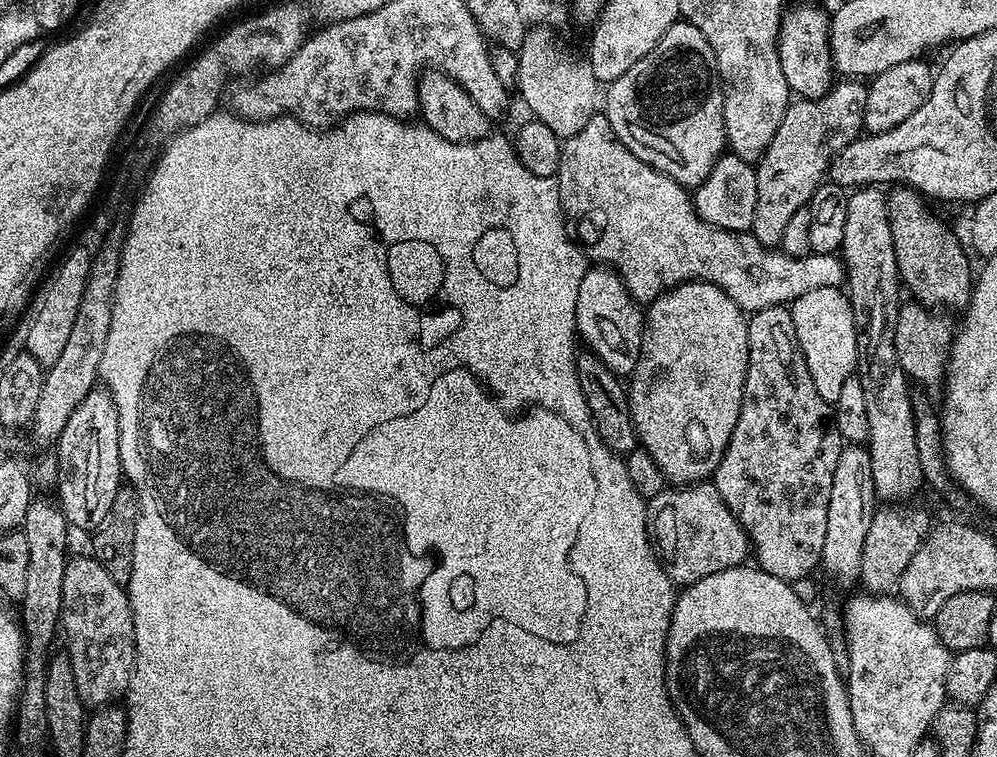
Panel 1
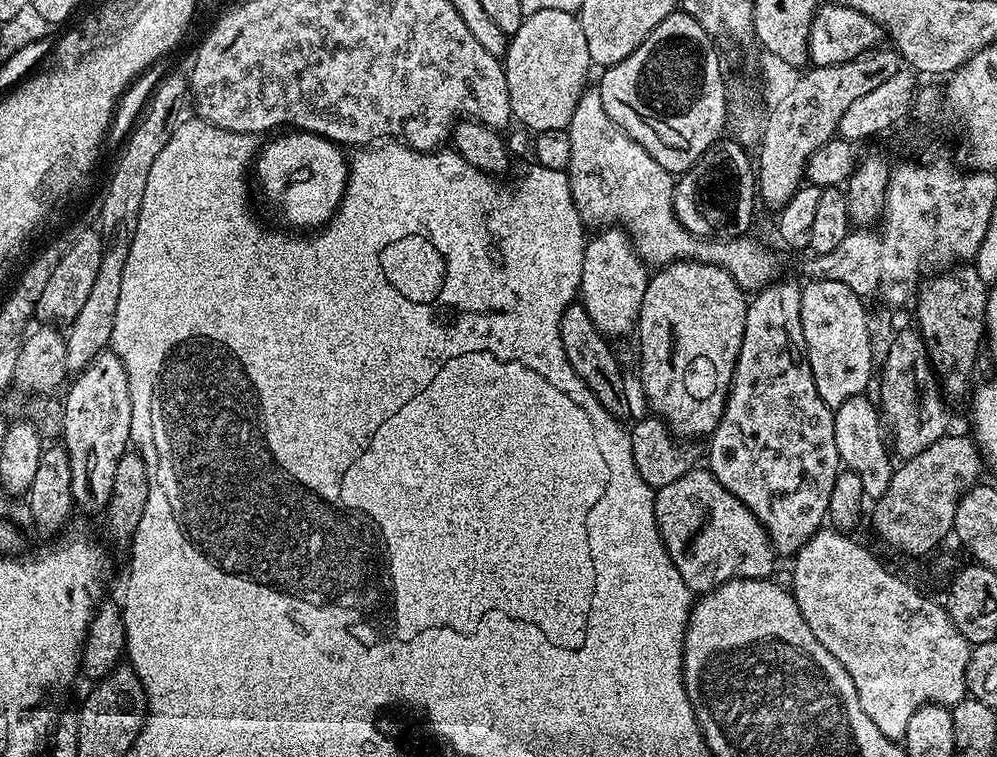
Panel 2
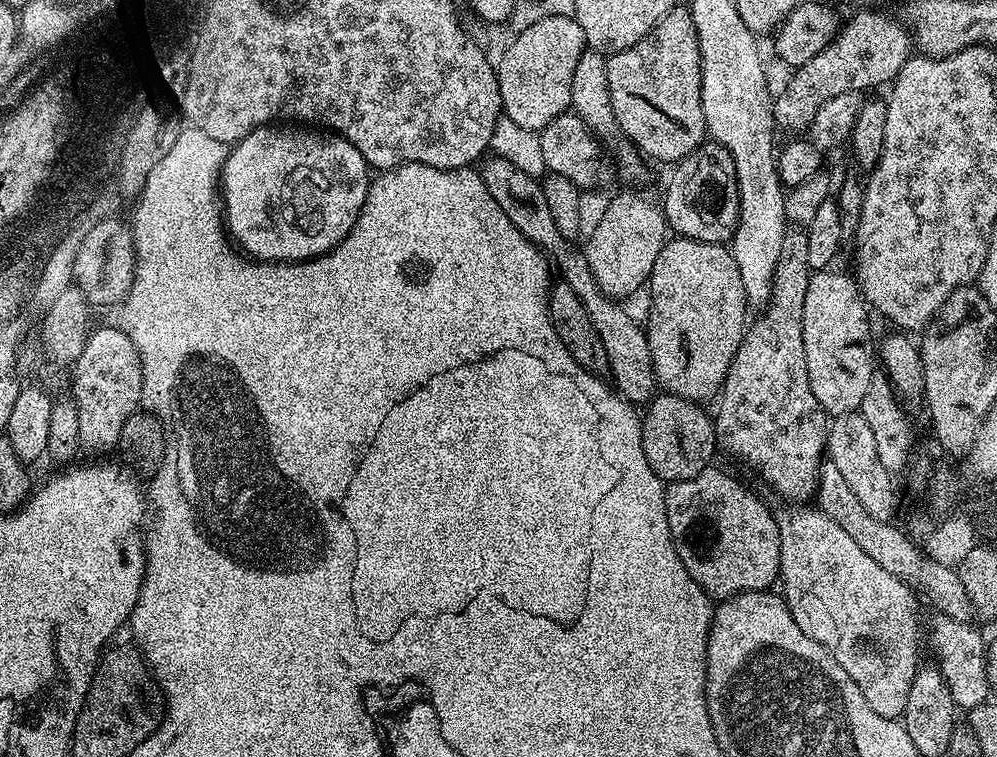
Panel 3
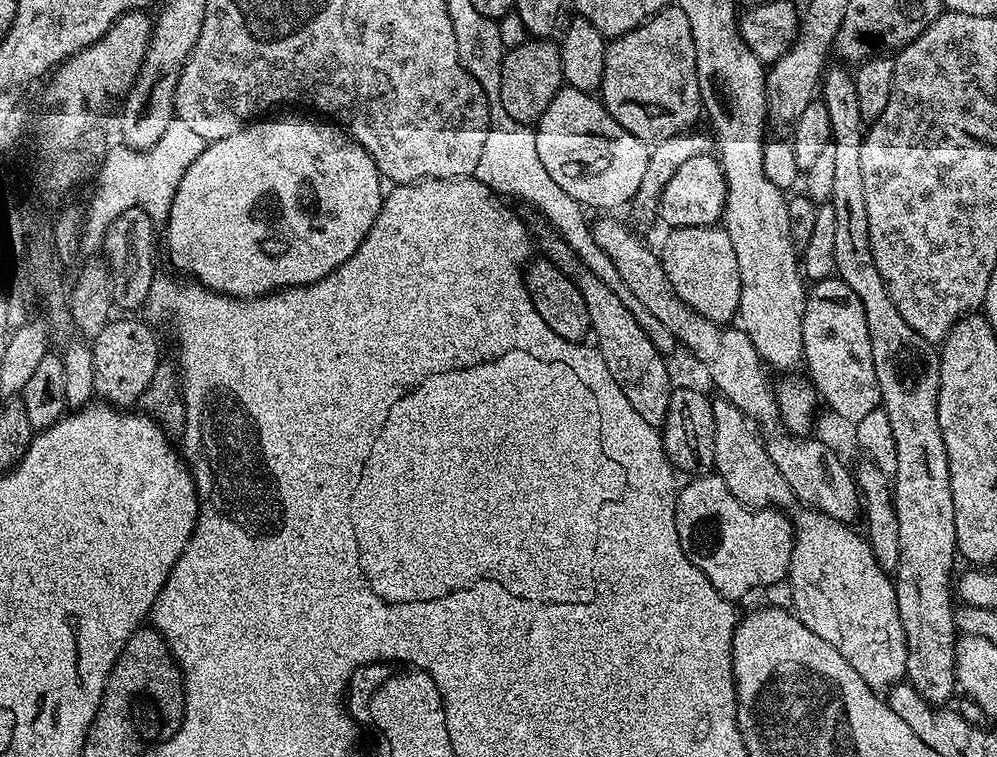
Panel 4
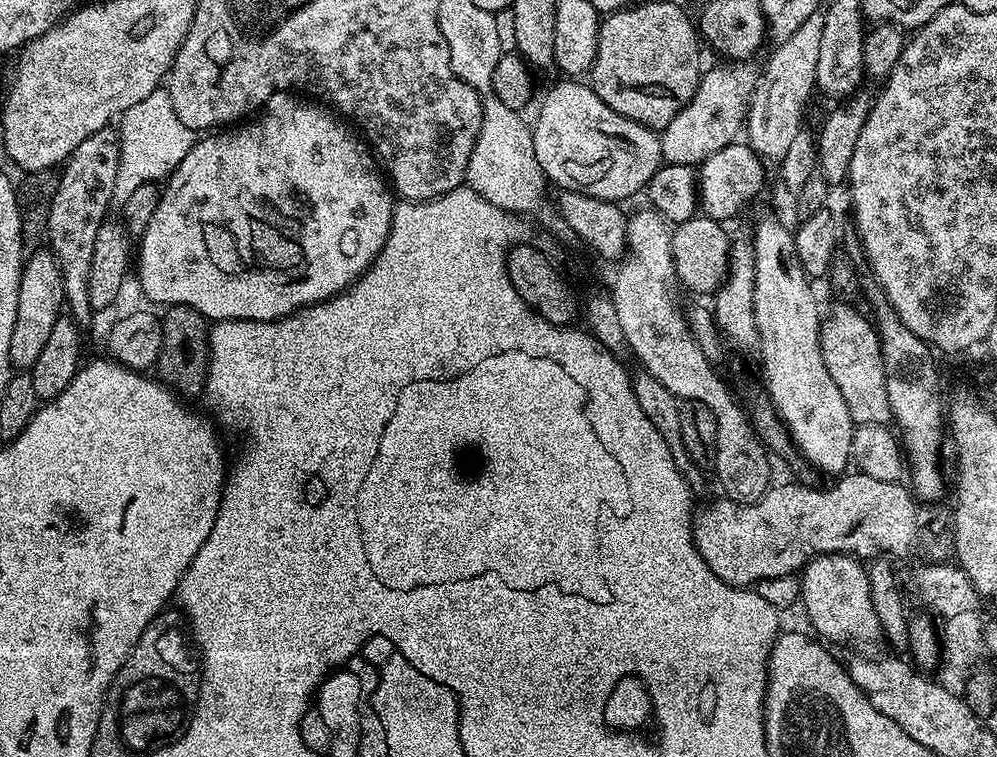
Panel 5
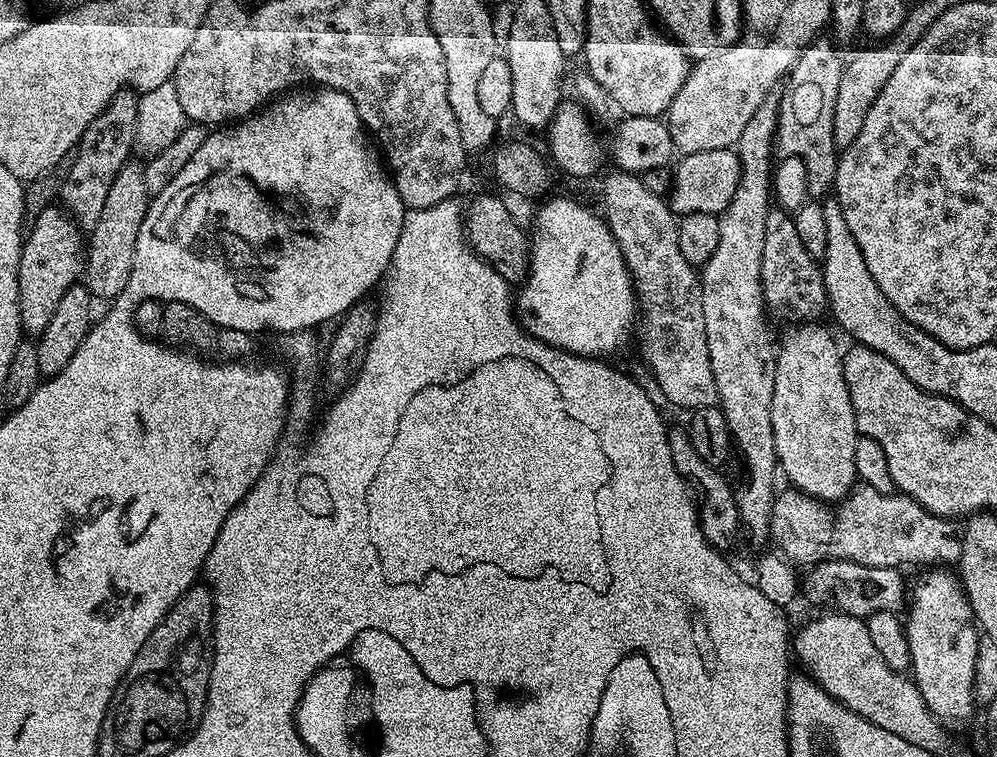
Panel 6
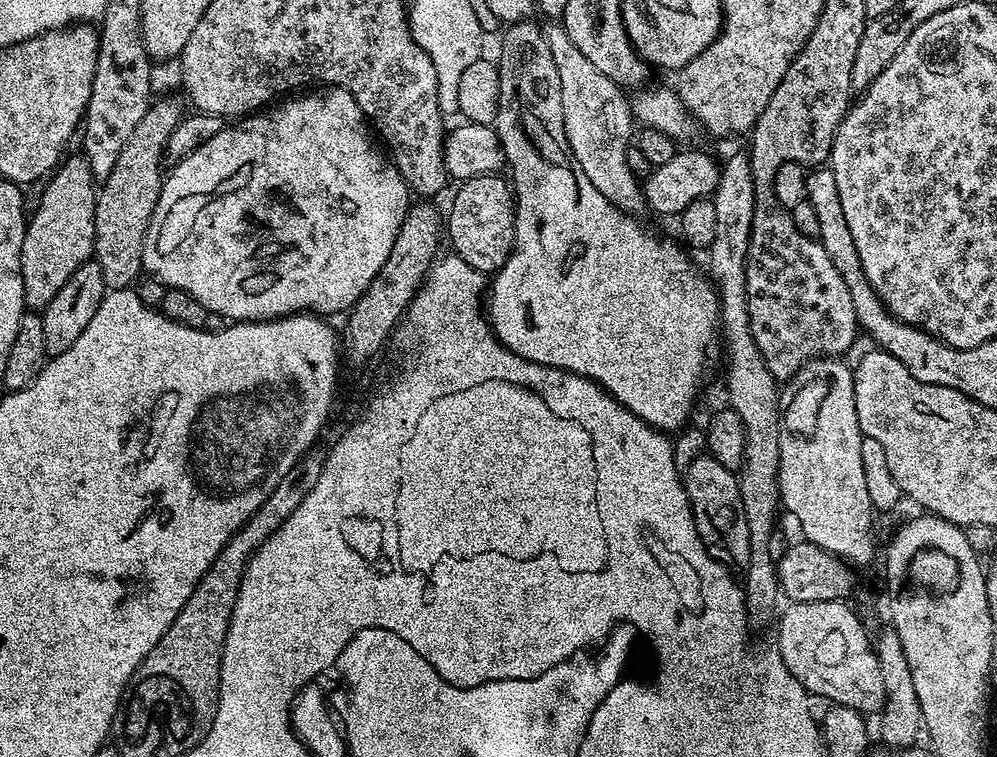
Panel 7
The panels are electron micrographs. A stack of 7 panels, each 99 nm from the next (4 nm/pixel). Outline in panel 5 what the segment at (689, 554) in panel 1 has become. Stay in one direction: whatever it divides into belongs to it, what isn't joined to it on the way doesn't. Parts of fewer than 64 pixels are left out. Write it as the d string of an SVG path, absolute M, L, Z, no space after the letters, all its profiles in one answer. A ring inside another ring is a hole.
M855 470L837 480L840 481L833 488L807 488L804 484L780 484L776 488L775 485L753 504L719 498L705 508L697 507L692 518L692 537L698 554L722 582L732 588L747 588L756 586L759 580L780 580L791 572L799 573L815 556L838 552L864 562L880 557L897 558L914 551L925 540L930 526L929 507L917 500L903 483L878 482L878 478Z

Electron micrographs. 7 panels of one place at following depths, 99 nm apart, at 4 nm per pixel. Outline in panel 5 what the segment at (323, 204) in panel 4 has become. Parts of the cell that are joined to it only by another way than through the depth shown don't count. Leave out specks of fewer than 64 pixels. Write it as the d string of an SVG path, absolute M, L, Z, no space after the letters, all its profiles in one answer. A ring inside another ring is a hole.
M292 90L276 92L265 102L264 107L259 109L255 118L205 136L208 136L205 140L204 137L197 139L190 154L186 154L186 158L182 158L179 166L172 171L172 175L163 185L154 214L150 214L146 230L139 235L140 288L144 291L146 299L153 300L154 303L160 304L159 306L185 304L201 312L209 322L280 320L291 312L310 308L343 292L375 262L376 255L380 253L390 234L394 196L390 191L389 181L378 167L377 157L370 151L369 145L331 107L315 99L305 98Z

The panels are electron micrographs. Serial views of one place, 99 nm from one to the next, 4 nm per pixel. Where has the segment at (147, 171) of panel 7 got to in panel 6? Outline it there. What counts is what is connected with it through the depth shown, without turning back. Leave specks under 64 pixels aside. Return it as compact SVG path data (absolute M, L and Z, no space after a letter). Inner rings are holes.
M135 162L125 164L118 178L114 178L114 186L110 186L110 194L106 194L102 214L98 214L98 222L90 229L86 240L86 263L82 280L97 301L111 302L123 297L126 282L130 282L130 270L134 266L134 246L138 246L138 230L142 230L149 203L143 167Z

